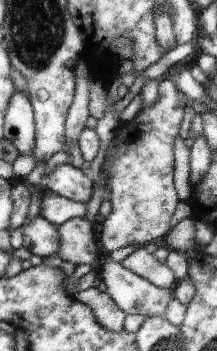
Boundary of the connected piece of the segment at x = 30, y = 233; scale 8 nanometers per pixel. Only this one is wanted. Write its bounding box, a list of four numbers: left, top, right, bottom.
[22,218,60,257]

